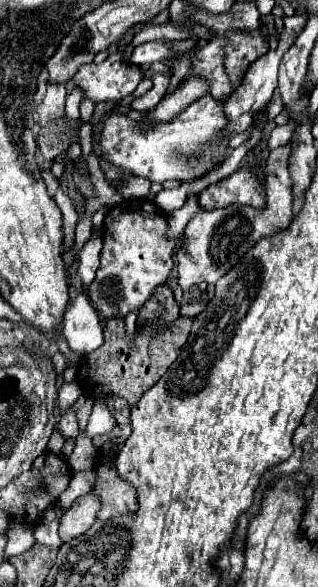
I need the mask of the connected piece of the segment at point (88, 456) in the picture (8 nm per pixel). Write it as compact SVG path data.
M79 434L75 440L75 450L73 454L67 458L67 464L71 466L71 470L91 470L93 468L93 458L95 458L95 446L91 442L91 438L87 438L85 434Z

